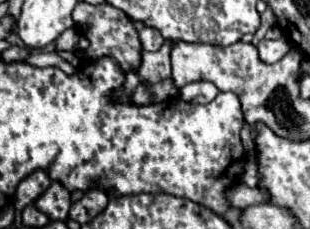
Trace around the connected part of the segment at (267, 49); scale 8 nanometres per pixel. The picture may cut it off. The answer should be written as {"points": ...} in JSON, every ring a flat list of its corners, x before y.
{"points":[[283,37,283,39,277,39,277,41,269,41,269,39,263,39,257,43,257,51,259,51,259,59,263,63,277,63,293,45]]}

